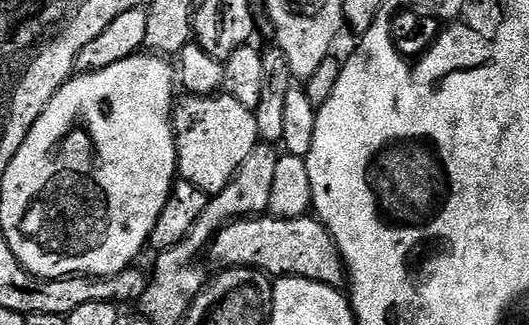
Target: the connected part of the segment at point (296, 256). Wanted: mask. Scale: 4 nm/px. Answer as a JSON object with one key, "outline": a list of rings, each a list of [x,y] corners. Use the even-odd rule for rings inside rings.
{"outline":[[[271,215],[234,219],[212,238],[206,257],[207,253],[221,270],[237,268],[243,262],[245,266],[259,269],[273,279],[305,277],[333,287],[343,286],[346,281],[344,260],[330,231],[312,215],[294,219]],[[242,259],[244,261],[240,261]]]}

